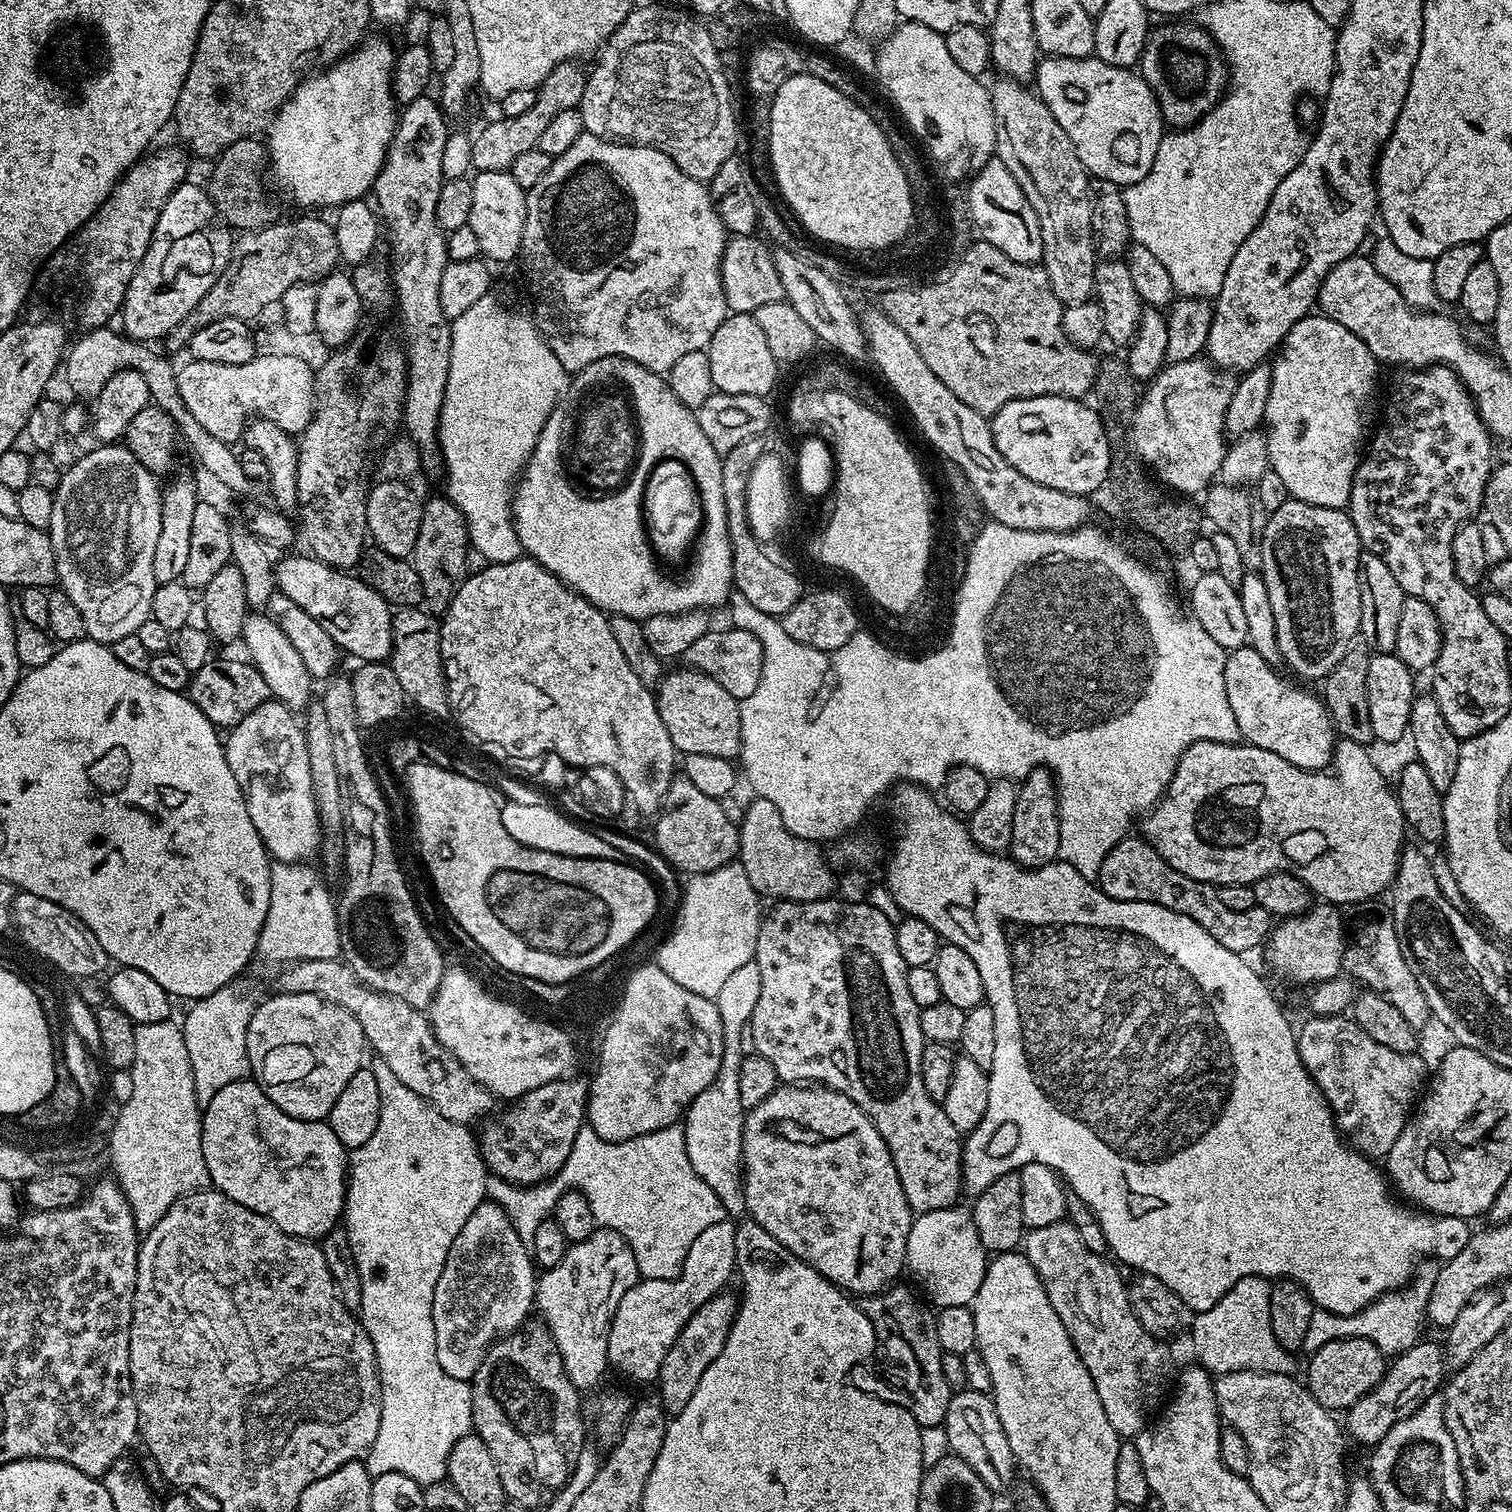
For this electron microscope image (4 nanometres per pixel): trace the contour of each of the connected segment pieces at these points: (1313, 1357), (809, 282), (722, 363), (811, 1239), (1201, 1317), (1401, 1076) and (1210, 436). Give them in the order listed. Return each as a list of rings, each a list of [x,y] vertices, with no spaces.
[[[1342,1338],[1334,1342],[1326,1342],[1322,1350],[1311,1353],[1308,1359],[1308,1380],[1306,1387],[1310,1395],[1322,1407],[1329,1410],[1347,1410],[1362,1398],[1378,1382],[1382,1382],[1384,1369],[1386,1367],[1386,1357],[1374,1342],[1366,1338]]]
[[[783,250],[775,253],[778,278],[782,278],[784,299],[798,315],[814,330],[817,341],[821,345],[829,344],[836,352],[841,352],[848,360],[865,359],[868,351],[868,341],[864,334],[861,317],[856,317],[850,301],[844,297],[841,285],[830,274],[818,270],[818,266],[804,264],[793,252]]]
[[[733,312],[714,330],[706,349],[710,358],[710,378],[714,378],[714,389],[726,394],[754,394],[767,397],[776,384],[778,362],[770,354],[763,331],[758,327],[755,315]]]
[[[781,1083],[770,1094],[770,1098],[762,1098],[758,1106],[747,1109],[744,1117],[744,1133],[742,1134],[742,1181],[745,1194],[745,1206],[751,1223],[762,1226],[770,1238],[774,1238],[790,1254],[794,1254],[802,1262],[806,1262],[818,1274],[822,1274],[835,1284],[843,1288],[849,1294],[855,1294],[863,1298],[872,1296],[876,1292],[882,1292],[889,1287],[903,1273],[906,1268],[906,1242],[910,1234],[910,1226],[914,1219],[912,1207],[908,1205],[906,1190],[902,1190],[902,1182],[898,1178],[898,1170],[894,1166],[894,1158],[872,1119],[859,1108],[846,1094],[836,1092],[832,1088],[813,1086],[812,1084],[786,1084]]]
[[[1247,1276],[1233,1286],[1232,1300],[1232,1352],[1222,1341],[1212,1341],[1212,1335],[1224,1328],[1222,1321],[1212,1312],[1193,1315],[1192,1344],[1196,1347],[1199,1367],[1216,1376],[1231,1372],[1283,1372],[1291,1373],[1293,1353],[1279,1344],[1271,1329],[1270,1298],[1272,1284],[1263,1276]]]
[[[1344,1014],[1308,1018],[1304,1025],[1299,1025],[1296,1045],[1302,1066],[1306,1066],[1310,1078],[1314,1078],[1314,1082],[1323,1090],[1332,1116],[1336,1119],[1336,1127],[1340,1129],[1345,1141],[1363,1156],[1387,1157],[1390,1146],[1394,1146],[1398,1134],[1402,1134],[1407,1126],[1430,1076],[1430,1068],[1424,1065],[1420,1054],[1390,1050],[1390,1046],[1374,1042],[1366,1030],[1362,1030],[1355,1020]]]
[[[1204,358],[1186,362],[1165,363],[1148,385],[1143,389],[1132,419],[1130,443],[1139,459],[1150,469],[1153,477],[1165,489],[1185,497],[1203,493],[1219,477],[1222,458],[1226,451],[1226,408],[1236,389],[1236,380],[1225,369]]]

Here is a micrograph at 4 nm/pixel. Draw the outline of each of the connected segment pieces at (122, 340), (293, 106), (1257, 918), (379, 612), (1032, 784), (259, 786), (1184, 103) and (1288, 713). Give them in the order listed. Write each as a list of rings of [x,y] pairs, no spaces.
[[[110,326],[93,328],[85,331],[76,344],[69,347],[64,360],[63,372],[69,388],[79,399],[97,399],[104,385],[120,370],[133,369],[144,375],[150,388],[151,403],[168,414],[175,423],[180,420],[194,420],[194,414],[187,410],[185,402],[178,394],[177,369],[171,362],[152,350],[151,345],[135,341],[123,333],[111,329]]]
[[[365,39],[363,43],[352,49],[351,53],[334,64],[328,65],[327,68],[317,71],[300,81],[300,85],[292,91],[288,101],[281,106],[272,118],[272,123],[266,129],[267,159],[270,161],[270,174],[276,179],[276,184],[284,188],[284,192],[296,204],[301,204],[304,210],[320,210],[316,208],[339,209],[341,204],[351,200],[365,199],[375,189],[376,179],[384,165],[384,159],[388,153],[390,142],[396,133],[398,123],[398,101],[393,95],[392,74],[396,64],[397,53],[384,40]]]
[[[1132,834],[1117,842],[1114,850],[1110,850],[1102,862],[1098,887],[1107,896],[1126,902],[1154,902],[1158,906],[1166,906],[1166,910],[1186,914],[1186,918],[1194,918],[1194,922],[1198,922],[1198,926],[1202,926],[1210,938],[1222,942],[1226,950],[1248,954],[1251,948],[1259,944],[1261,947],[1267,941],[1274,927],[1274,918],[1269,912],[1258,907],[1241,912],[1229,910],[1222,903],[1222,898],[1216,896],[1217,885],[1178,874],[1178,870],[1165,862],[1158,850],[1154,850],[1154,846],[1150,846],[1139,835],[1136,836]]]
[[[303,555],[288,556],[275,565],[279,595],[284,595],[291,607],[306,610],[334,638],[341,653],[348,655],[349,652],[360,662],[387,661],[392,655],[393,609],[359,575]]]
[[[1035,768],[1019,781],[1014,802],[1014,834],[1011,859],[1021,868],[1041,868],[1053,863],[1060,854],[1060,803],[1056,797],[1056,777],[1049,769]]]
[[[269,698],[262,706],[250,710],[238,726],[230,729],[230,740],[224,745],[226,762],[238,778],[238,786],[244,795],[246,810],[250,810],[250,822],[264,843],[269,857],[282,864],[298,864],[311,861],[311,856],[321,851],[322,829],[316,805],[316,787],[310,776],[310,754],[306,750],[306,738],[297,713],[275,698]]]
[[[1160,22],[1148,34],[1148,41],[1140,55],[1138,71],[1150,90],[1156,95],[1158,106],[1164,115],[1165,125],[1173,129],[1191,128],[1217,104],[1230,84],[1230,69],[1220,47],[1212,41],[1212,36],[1199,23]]]
[[[1247,646],[1235,648],[1225,655],[1226,698],[1230,702],[1230,710],[1234,710],[1234,722],[1238,722],[1241,737],[1262,750],[1270,750],[1270,754],[1278,754],[1278,758],[1286,758],[1286,762],[1294,766],[1305,768],[1307,772],[1327,769],[1331,760],[1333,763],[1338,737],[1323,699],[1319,695],[1311,696],[1304,689],[1283,680],[1276,671],[1273,665],[1266,662],[1266,658],[1262,658],[1262,654],[1258,654],[1258,650]]]

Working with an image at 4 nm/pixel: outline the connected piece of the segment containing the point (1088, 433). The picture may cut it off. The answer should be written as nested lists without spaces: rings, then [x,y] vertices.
[[[1039,396],[1006,402],[1002,410],[990,417],[998,454],[1002,454],[1018,474],[1026,474],[1026,478],[1038,482],[1038,486],[1091,497],[1103,484],[1105,487],[1112,451],[1101,413],[1084,403],[1088,402],[1069,396]]]

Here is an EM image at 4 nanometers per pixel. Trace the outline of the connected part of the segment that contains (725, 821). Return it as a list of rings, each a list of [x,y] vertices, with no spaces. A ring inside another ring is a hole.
[[[673,775],[662,801],[663,811],[654,820],[655,851],[680,874],[713,872],[733,863],[740,850],[740,830],[737,821],[728,817],[724,806],[721,801],[710,798],[710,794],[702,794],[690,778]]]

